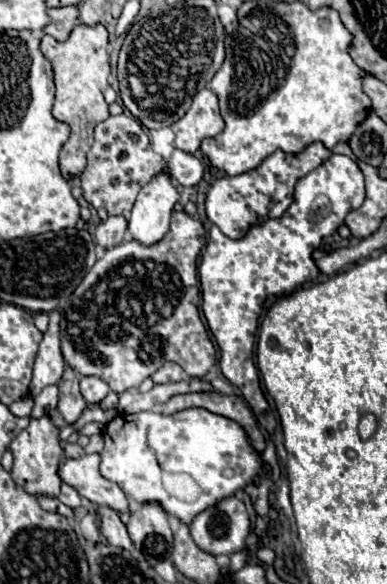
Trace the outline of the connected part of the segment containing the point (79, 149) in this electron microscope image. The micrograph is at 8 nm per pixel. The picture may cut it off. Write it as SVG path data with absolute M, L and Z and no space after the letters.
M76 25L66 41L56 41L50 35L44 35L40 49L54 69L56 83L56 103L52 115L70 125L72 135L60 151L62 175L78 177L86 167L86 153L92 147L92 133L96 123L108 119L108 103L104 101L104 89L108 87L110 75L110 57L108 57L108 33L104 25Z

